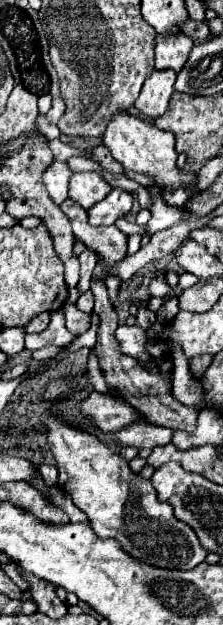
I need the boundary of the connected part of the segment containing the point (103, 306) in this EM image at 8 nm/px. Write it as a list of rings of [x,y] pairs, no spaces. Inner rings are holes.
[[[95,280],[95,282],[91,282],[91,292],[95,296],[93,312],[99,316],[95,354],[97,354],[99,368],[101,368],[101,374],[105,376],[105,382],[107,382],[109,390],[115,392],[117,396],[121,396],[123,400],[127,400],[129,404],[133,404],[153,424],[161,424],[161,426],[167,426],[171,430],[193,432],[195,426],[197,426],[199,410],[183,406],[179,400],[175,400],[171,396],[171,384],[169,384],[171,380],[169,378],[165,378],[163,374],[147,372],[145,368],[141,368],[141,364],[137,360],[133,360],[131,356],[125,356],[125,354],[119,352],[119,344],[117,344],[115,336],[113,336],[113,332],[117,330],[117,314],[115,314],[111,302],[109,302],[107,288],[105,288],[105,284],[101,280]]]

